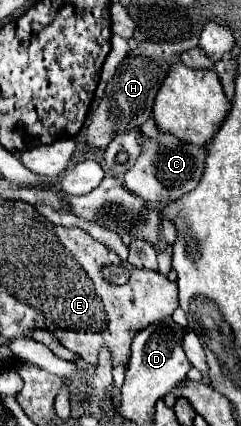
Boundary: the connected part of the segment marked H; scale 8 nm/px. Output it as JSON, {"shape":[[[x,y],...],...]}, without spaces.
{"shape":[[[197,38],[179,42],[179,44],[141,42],[135,50],[129,50],[125,60],[117,68],[117,74],[105,88],[103,100],[93,112],[91,124],[87,128],[87,144],[95,148],[107,148],[111,134],[139,128],[151,116],[157,90],[161,88],[161,82],[165,80],[169,68],[179,60],[179,54],[183,54],[185,50],[191,50],[193,46],[197,46]]]}

